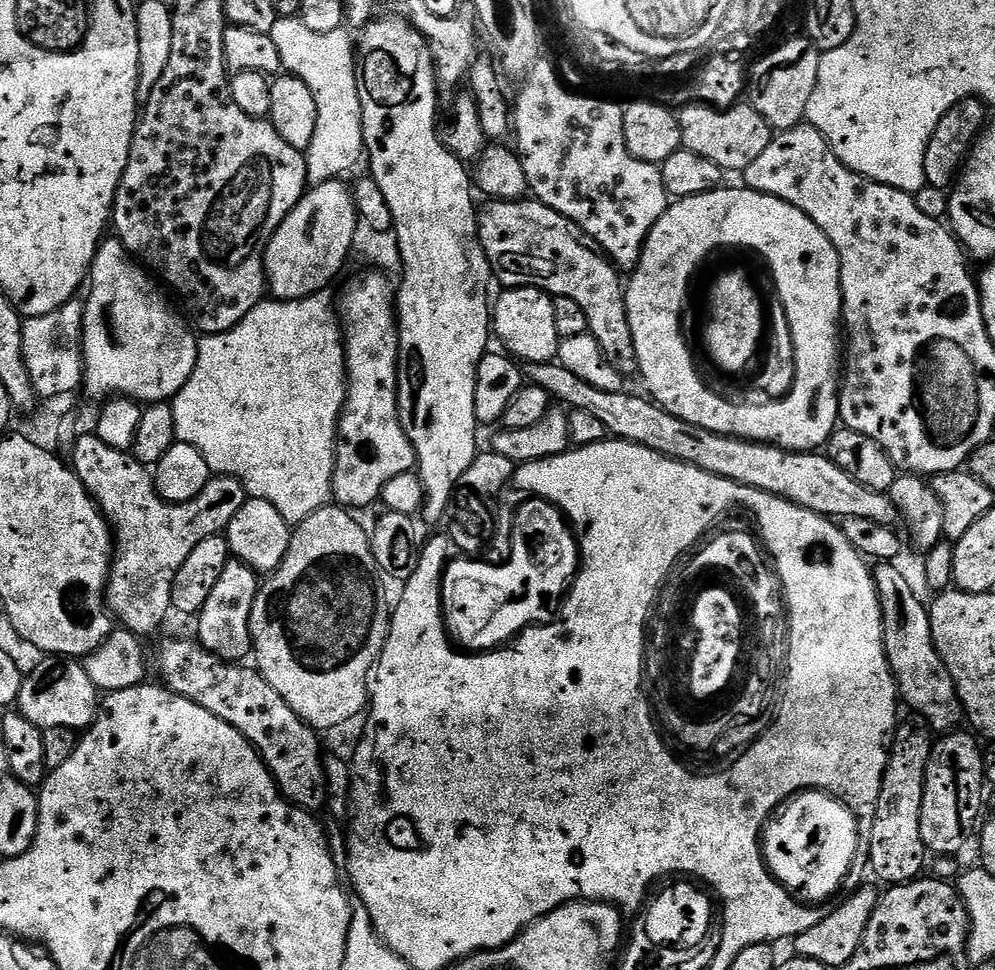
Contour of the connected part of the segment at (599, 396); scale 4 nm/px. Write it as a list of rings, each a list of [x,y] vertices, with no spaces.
[[[558,362],[528,364],[526,376],[531,383],[542,386],[553,401],[569,409],[587,410],[591,416],[597,417],[617,440],[641,444],[646,446],[646,450],[654,450],[671,460],[718,474],[718,478],[730,478],[730,482],[741,488],[762,490],[766,494],[786,498],[806,510],[814,510],[814,514],[819,516],[840,522],[846,518],[870,518],[870,522],[878,522],[887,528],[897,523],[898,513],[887,492],[875,492],[862,486],[862,482],[846,474],[846,470],[838,467],[827,454],[816,450],[788,452],[777,444],[758,444],[755,440],[740,440],[737,436],[702,430],[702,426],[694,426],[670,414],[647,395],[631,396],[628,390],[598,390],[596,386],[582,382],[578,374],[570,374],[570,370]]]

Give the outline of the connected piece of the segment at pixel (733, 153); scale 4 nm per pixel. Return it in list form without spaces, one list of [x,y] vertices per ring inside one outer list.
[[[740,102],[723,110],[707,104],[689,104],[679,109],[682,145],[694,154],[702,154],[702,158],[710,158],[725,173],[743,173],[754,158],[759,158],[762,150],[770,146],[774,135],[773,128],[747,103]]]

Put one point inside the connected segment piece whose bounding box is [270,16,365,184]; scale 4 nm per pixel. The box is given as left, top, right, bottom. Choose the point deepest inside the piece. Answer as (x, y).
(326, 62)

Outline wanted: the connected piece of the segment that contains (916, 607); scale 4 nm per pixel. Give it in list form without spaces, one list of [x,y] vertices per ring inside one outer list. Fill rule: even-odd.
[[[880,562],[872,573],[882,610],[884,649],[892,677],[896,679],[896,691],[899,699],[903,703],[905,700],[912,707],[911,711],[928,723],[933,733],[955,732],[965,723],[966,717],[954,678],[950,678],[950,670],[946,670],[946,662],[942,662],[934,646],[926,604],[916,597],[911,582],[896,567],[892,562]]]

